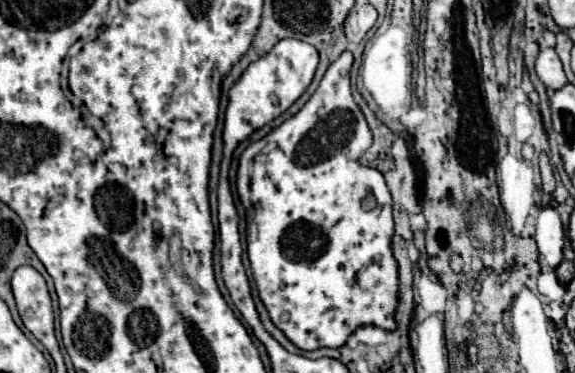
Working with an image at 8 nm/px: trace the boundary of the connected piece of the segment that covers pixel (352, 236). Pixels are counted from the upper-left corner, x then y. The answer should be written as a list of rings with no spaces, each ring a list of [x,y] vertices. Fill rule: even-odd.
[[[342,54],[326,70],[318,90],[304,104],[304,108],[296,116],[292,116],[290,120],[280,124],[276,130],[272,130],[266,138],[262,138],[258,142],[252,142],[252,148],[246,148],[246,156],[242,152],[240,166],[238,166],[238,194],[240,194],[240,200],[242,200],[244,208],[246,208],[246,222],[248,222],[247,254],[253,271],[254,282],[264,306],[268,308],[268,314],[272,316],[272,322],[300,350],[316,350],[316,348],[322,348],[322,346],[340,348],[340,346],[346,344],[350,334],[356,328],[360,328],[360,326],[378,326],[378,328],[384,328],[384,330],[396,330],[396,308],[398,308],[398,300],[400,300],[400,288],[398,288],[398,262],[396,262],[396,258],[392,254],[392,238],[394,238],[392,196],[390,196],[390,190],[388,190],[388,186],[384,182],[384,176],[378,170],[374,170],[374,168],[360,166],[360,162],[358,162],[358,158],[372,144],[372,132],[370,132],[370,128],[366,124],[366,118],[364,118],[362,110],[358,108],[358,104],[352,98],[352,90],[350,90],[350,68],[352,68],[352,62],[354,62],[354,58],[344,58],[344,54]],[[276,152],[288,152],[290,154],[290,164],[288,164],[288,208],[286,208],[286,204],[280,204],[280,196],[276,192],[276,168],[280,164],[280,160],[276,160]],[[368,194],[376,196],[378,208],[372,210],[372,212],[362,212],[360,202]]]

